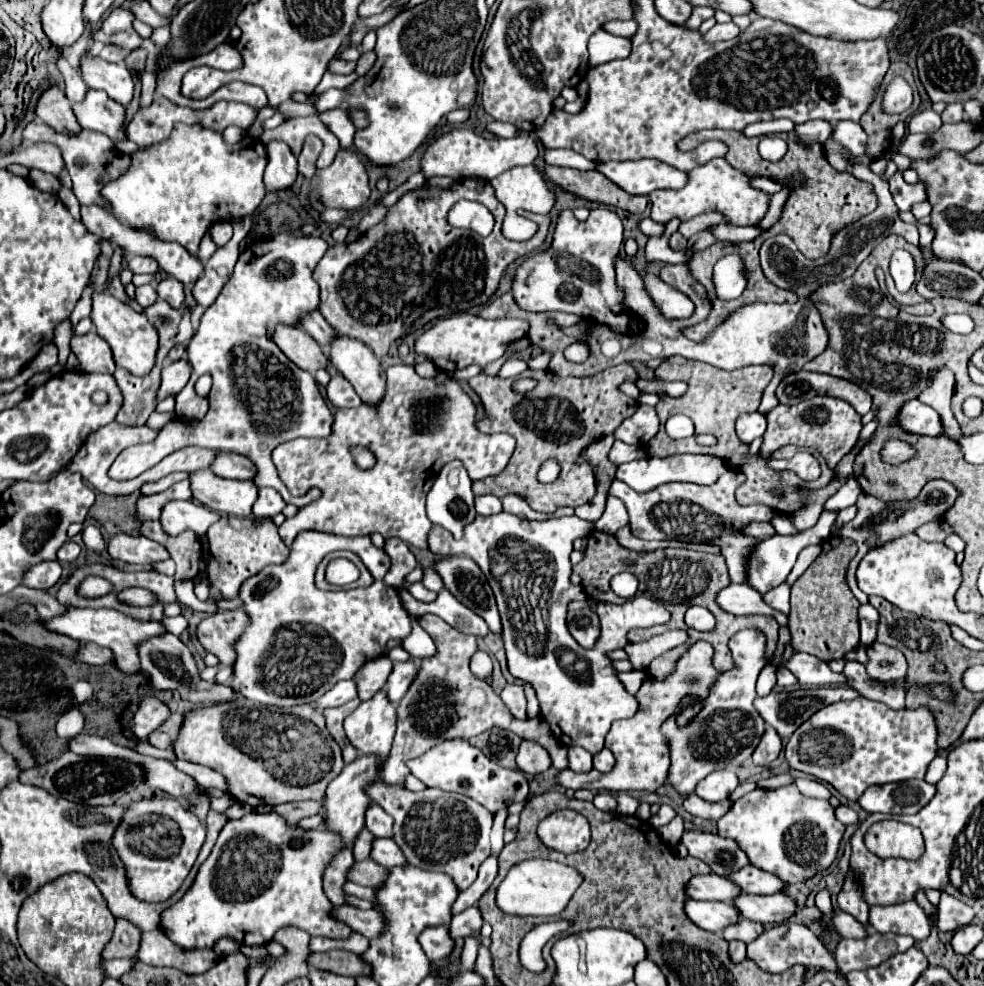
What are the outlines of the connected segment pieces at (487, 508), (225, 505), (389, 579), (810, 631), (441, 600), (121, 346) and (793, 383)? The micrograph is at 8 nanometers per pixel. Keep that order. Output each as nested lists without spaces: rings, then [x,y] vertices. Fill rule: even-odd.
[[[482,495],[482,497],[476,497],[476,511],[480,515],[494,515],[502,511],[502,503],[494,495]]]
[[[202,469],[190,475],[190,481],[194,499],[218,513],[250,517],[252,505],[258,499],[258,487],[254,481],[222,479],[210,469]]]
[[[388,539],[386,551],[392,553],[392,569],[386,575],[386,583],[394,585],[394,587],[402,587],[406,575],[418,565],[416,557],[408,549],[408,545],[400,539]]]
[[[833,538],[826,543],[827,551],[821,553],[806,572],[792,585],[790,595],[790,613],[788,626],[792,633],[792,645],[796,651],[806,651],[810,655],[820,657],[822,661],[842,659],[850,649],[859,645],[860,627],[858,627],[858,599],[852,595],[846,583],[846,567],[857,553],[857,545],[848,538]]]
[[[404,587],[402,593],[402,605],[404,609],[410,613],[410,615],[418,615],[422,617],[424,613],[432,613],[432,615],[438,615],[442,617],[448,625],[452,625],[454,629],[462,631],[462,633],[468,633],[468,635],[474,635],[474,637],[484,637],[488,635],[488,625],[482,617],[478,617],[474,611],[470,611],[466,605],[462,605],[452,593],[448,593],[446,589],[438,593],[438,599],[432,601],[432,603],[422,603],[422,601],[416,601],[408,589]]]
[[[94,293],[94,309],[90,317],[94,321],[96,333],[100,333],[100,337],[108,341],[118,367],[124,367],[140,377],[152,371],[156,363],[156,351],[158,351],[158,333],[142,313],[136,313],[132,307],[120,303],[108,293]]]
[[[798,371],[798,373],[786,375],[782,379],[782,383],[778,385],[776,395],[778,395],[780,403],[784,403],[784,405],[800,403],[800,401],[812,399],[816,395],[838,397],[838,399],[850,401],[850,405],[860,415],[866,415],[872,407],[872,397],[858,385],[854,385],[850,381],[842,381],[832,375],[810,373],[810,371]]]

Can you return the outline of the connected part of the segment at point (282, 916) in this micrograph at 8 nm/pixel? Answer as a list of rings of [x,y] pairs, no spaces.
[[[250,813],[238,821],[228,821],[226,829],[218,837],[210,857],[200,865],[200,871],[192,887],[184,893],[180,901],[164,909],[160,915],[160,929],[178,947],[192,949],[212,949],[222,937],[234,939],[238,945],[268,945],[274,933],[282,927],[298,927],[310,935],[346,939],[352,929],[342,921],[332,917],[334,905],[322,891],[322,875],[330,865],[334,855],[344,849],[344,841],[336,831],[312,829],[304,831],[298,825],[286,823],[278,813]]]

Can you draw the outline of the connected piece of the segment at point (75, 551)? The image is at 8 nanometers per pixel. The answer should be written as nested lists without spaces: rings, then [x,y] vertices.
[[[66,541],[58,549],[58,561],[74,561],[78,555],[80,555],[80,545],[74,541]]]

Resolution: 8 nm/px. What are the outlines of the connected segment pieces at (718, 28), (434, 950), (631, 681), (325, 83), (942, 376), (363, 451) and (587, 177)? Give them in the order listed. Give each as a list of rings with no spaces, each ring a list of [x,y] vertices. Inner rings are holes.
[[[730,21],[724,25],[714,25],[708,33],[704,33],[704,41],[706,43],[716,43],[716,41],[726,41],[726,39],[734,39],[740,33],[740,29]]]
[[[436,925],[422,931],[422,949],[430,961],[444,959],[454,949],[454,939],[450,937],[448,925]]]
[[[642,671],[620,673],[618,677],[620,677],[620,681],[624,683],[626,691],[628,691],[628,693],[632,693],[632,695],[636,695],[636,693],[638,693],[638,689],[640,689],[640,685],[642,685],[642,681],[644,681],[644,673],[642,673]]]
[[[326,73],[324,77],[322,77],[322,81],[320,81],[320,85],[312,91],[312,95],[308,95],[308,99],[316,99],[318,97],[318,93],[322,91],[326,91],[326,89],[330,89],[330,87],[348,87],[350,83],[354,83],[358,79],[358,75],[332,75],[332,73]]]
[[[947,368],[940,369],[932,376],[930,385],[920,393],[921,402],[934,409],[940,409],[940,417],[944,421],[944,430],[951,439],[959,439],[963,433],[950,411],[951,398],[954,393],[955,377]]]
[[[357,446],[351,448],[352,455],[354,455],[355,464],[360,469],[370,469],[374,466],[376,460],[372,452],[367,448]]]
[[[546,167],[546,175],[552,183],[564,187],[566,191],[586,197],[590,201],[600,201],[612,205],[612,197],[636,197],[630,193],[624,193],[618,185],[612,185],[600,171],[576,171],[568,167]]]

